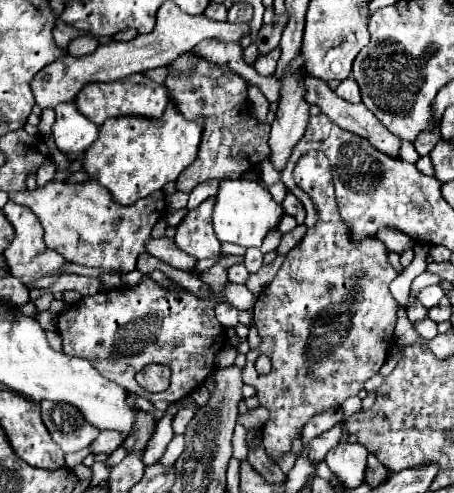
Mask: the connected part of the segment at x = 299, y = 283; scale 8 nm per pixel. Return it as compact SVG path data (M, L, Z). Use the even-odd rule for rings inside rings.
M306 153L300 157L294 169L294 181L304 189L318 205L320 219L314 229L308 229L304 239L286 255L284 265L272 283L260 293L254 305L254 323L260 331L260 347L246 353L244 383L256 389L256 397L262 407L268 407L270 419L262 427L262 441L266 455L278 463L282 455L292 449L292 441L302 433L304 425L318 413L340 407L348 397L354 397L364 389L364 383L374 377L386 363L388 351L394 345L396 325L396 299L390 293L390 283L398 277L398 271L388 263L388 251L382 241L364 241L362 245L350 245L346 241L346 225L338 217L334 205L333 172L324 153ZM260 353L272 359L272 371L260 375L254 369L254 361Z

